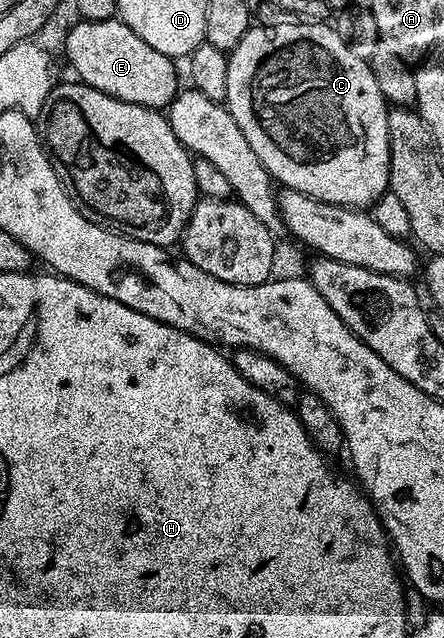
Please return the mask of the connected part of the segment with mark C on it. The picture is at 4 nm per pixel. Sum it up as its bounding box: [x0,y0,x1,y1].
[226,21,390,209]

